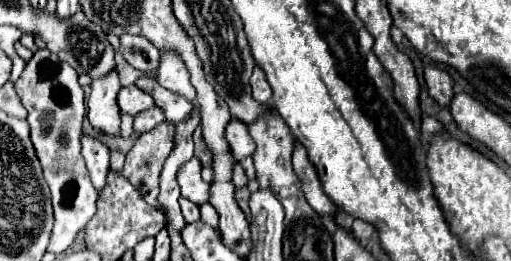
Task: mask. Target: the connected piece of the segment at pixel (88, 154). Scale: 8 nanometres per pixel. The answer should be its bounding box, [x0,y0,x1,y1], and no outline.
[80,134,110,190]

